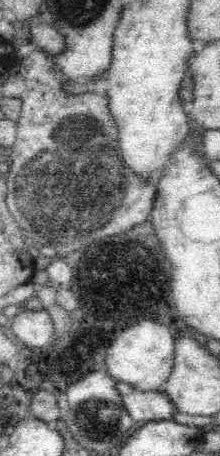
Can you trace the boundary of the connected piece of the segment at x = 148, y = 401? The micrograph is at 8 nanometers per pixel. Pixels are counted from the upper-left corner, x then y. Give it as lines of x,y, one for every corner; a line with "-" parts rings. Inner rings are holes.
119,382
116,388
135,423
170,420
179,412
171,398
161,389
141,391
123,382

